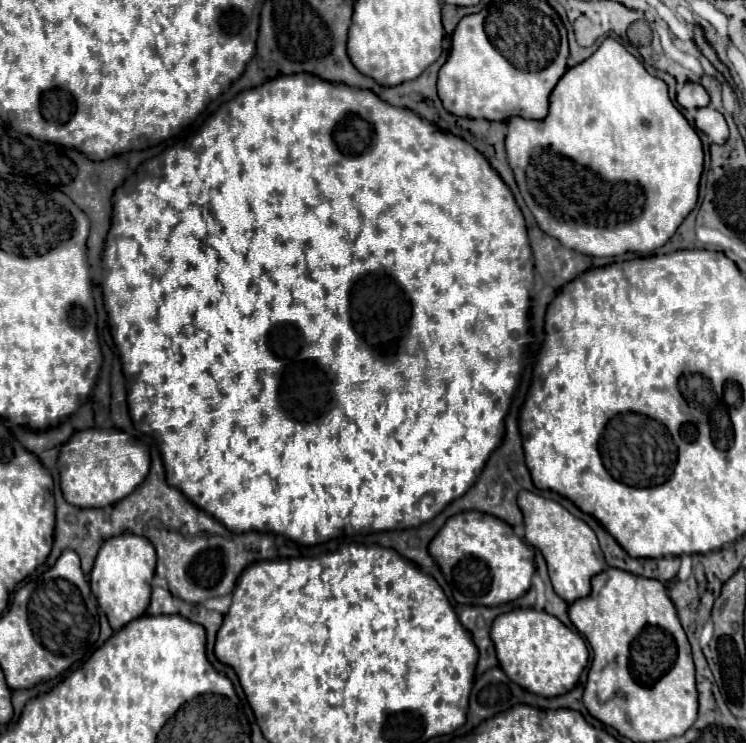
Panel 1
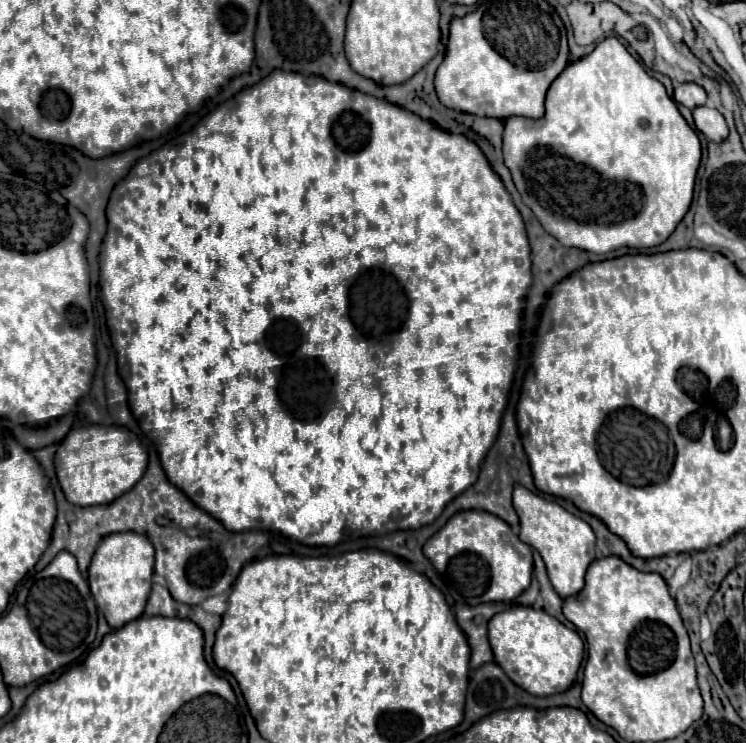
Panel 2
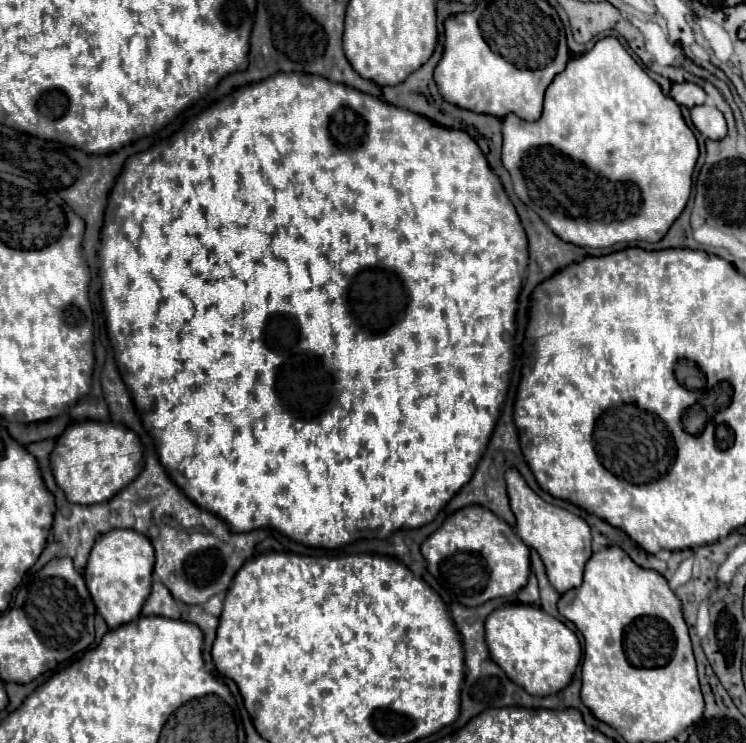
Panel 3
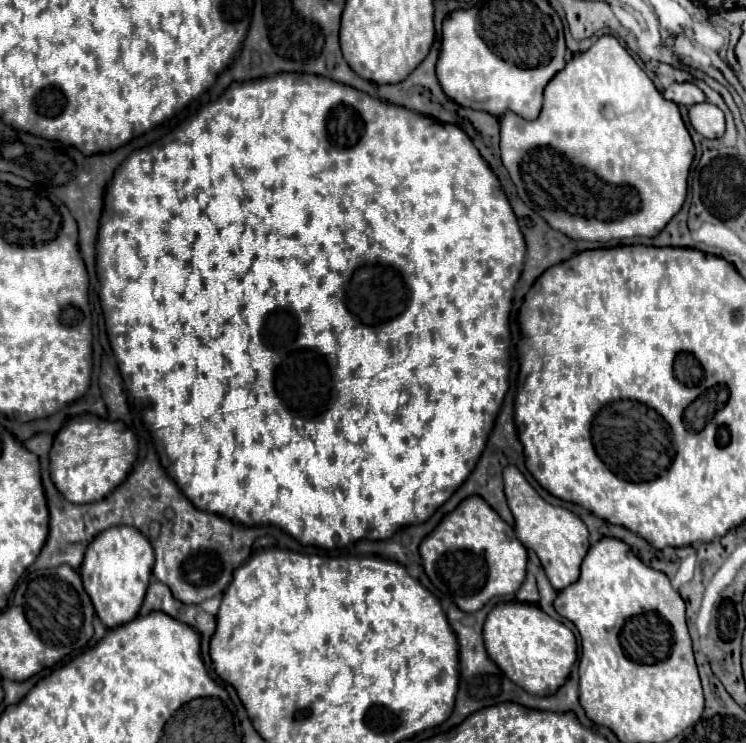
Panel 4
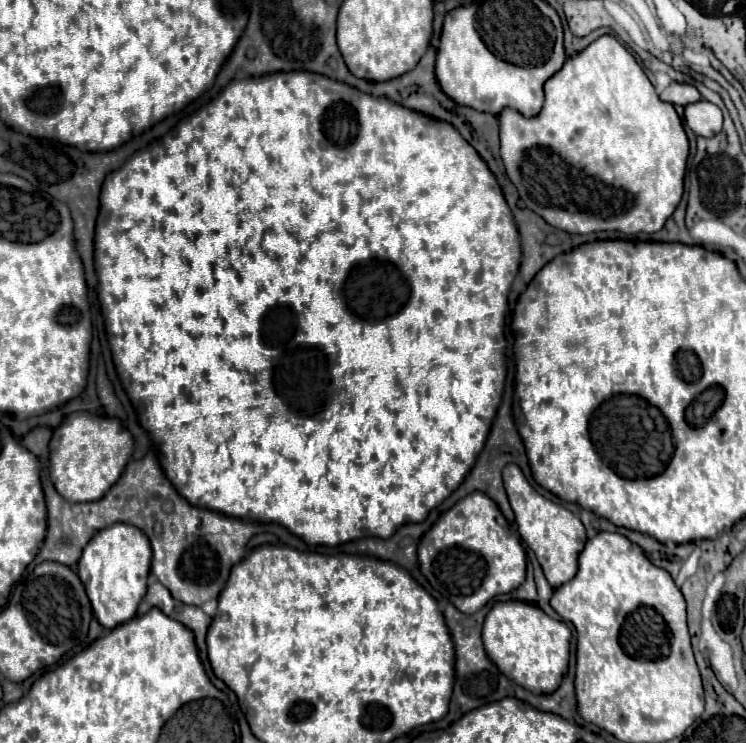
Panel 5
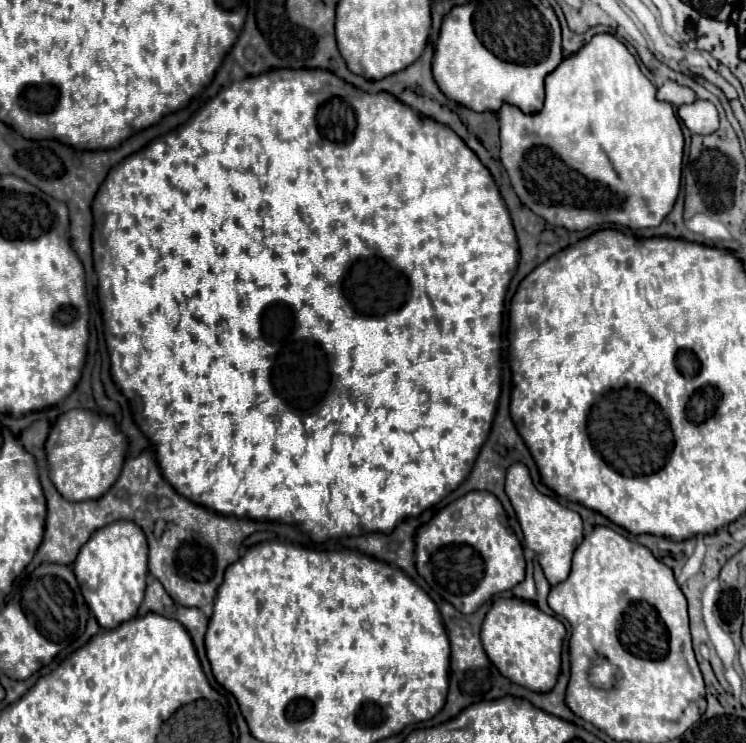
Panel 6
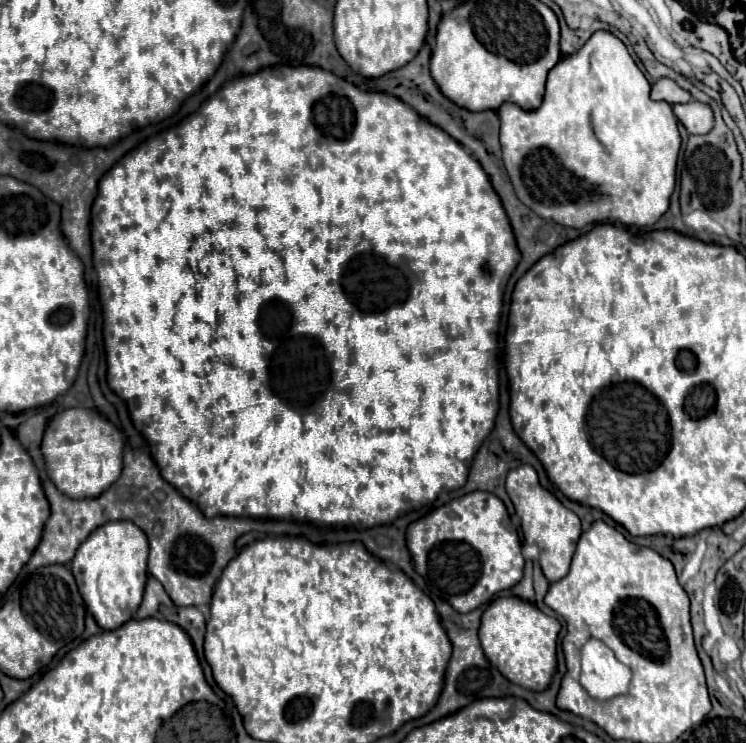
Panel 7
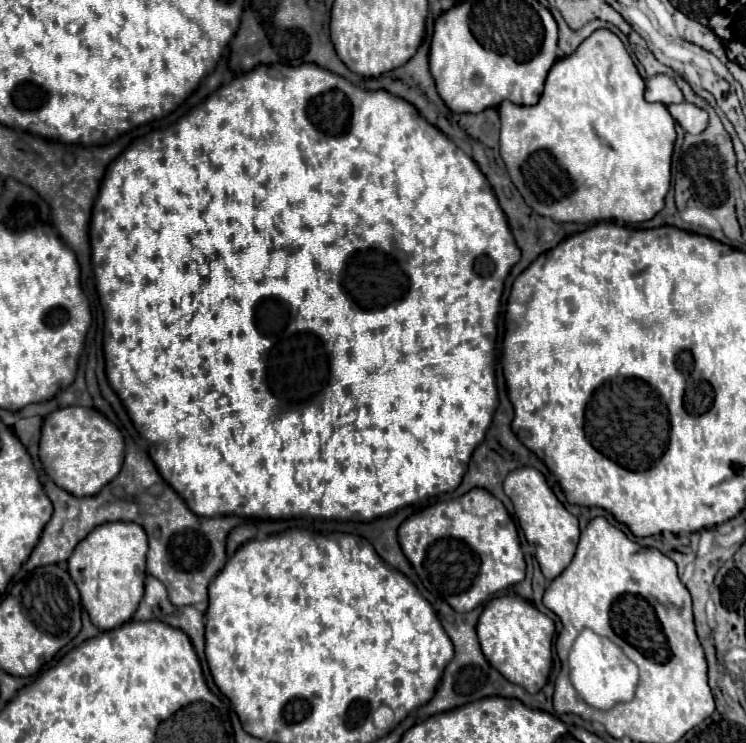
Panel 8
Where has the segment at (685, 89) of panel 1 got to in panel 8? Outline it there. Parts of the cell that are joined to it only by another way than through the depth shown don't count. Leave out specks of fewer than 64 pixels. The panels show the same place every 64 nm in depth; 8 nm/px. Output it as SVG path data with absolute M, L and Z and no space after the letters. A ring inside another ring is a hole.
M658 74L646 80L646 100L662 102L662 104L676 104L676 102L684 102L684 96L670 76Z

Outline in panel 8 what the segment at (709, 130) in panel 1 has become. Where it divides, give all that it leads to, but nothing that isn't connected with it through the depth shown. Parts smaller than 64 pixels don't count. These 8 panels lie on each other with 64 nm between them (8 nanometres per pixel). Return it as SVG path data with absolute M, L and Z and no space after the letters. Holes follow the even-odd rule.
M680 102L680 104L670 104L668 106L672 118L688 132L688 134L700 134L704 132L704 128L708 126L708 112L704 112L702 108L688 104L688 102Z

